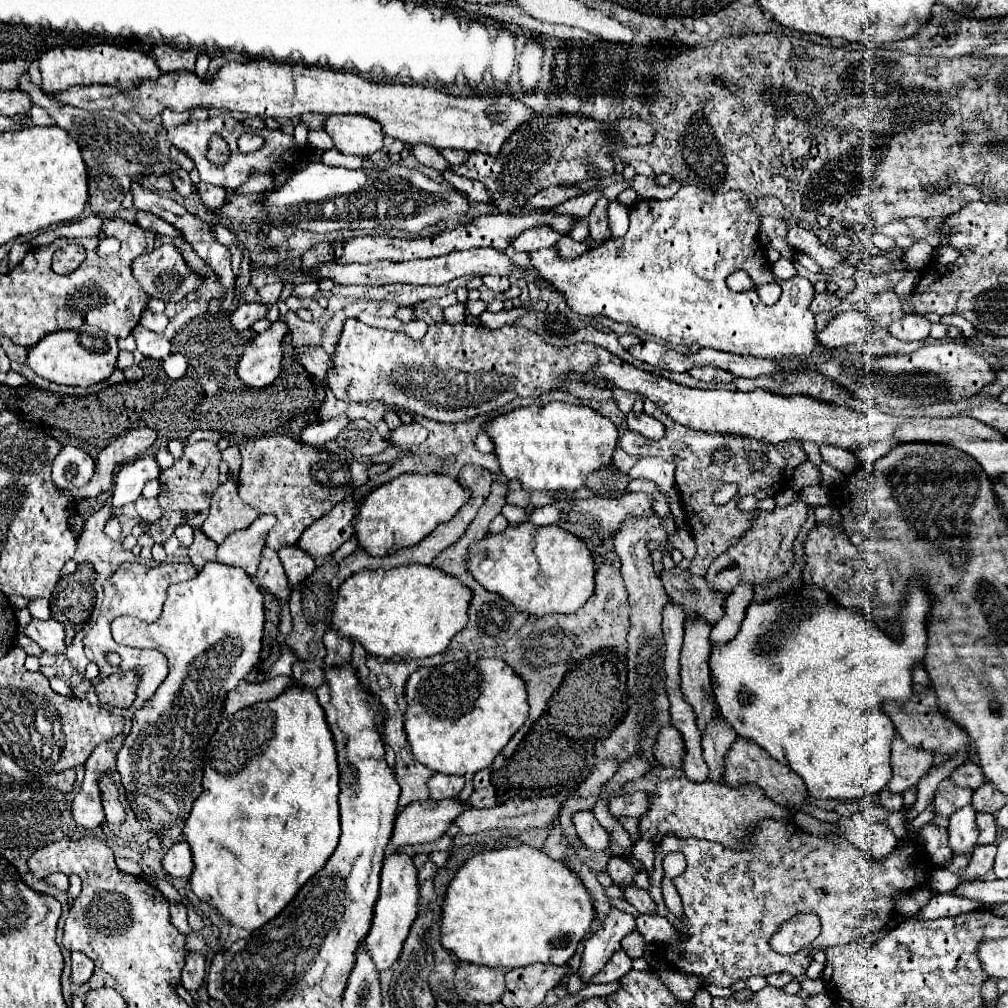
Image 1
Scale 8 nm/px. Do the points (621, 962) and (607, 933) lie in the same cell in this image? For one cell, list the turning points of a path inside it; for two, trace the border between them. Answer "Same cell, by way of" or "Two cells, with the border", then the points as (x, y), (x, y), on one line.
Two cells, with the border (594, 983), (595, 975), (600, 973), (609, 962), (609, 959), (622, 948)

